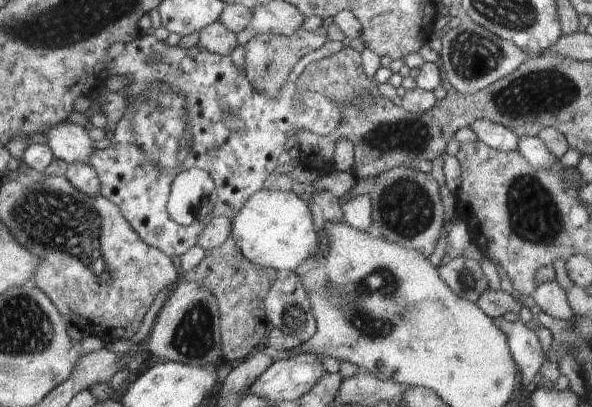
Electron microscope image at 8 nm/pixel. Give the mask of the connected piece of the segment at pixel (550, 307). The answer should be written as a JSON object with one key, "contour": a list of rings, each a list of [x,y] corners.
{"contour":[[[557,281],[538,285],[531,297],[538,308],[553,319],[568,321],[574,318],[575,312],[568,303],[567,292]]]}

